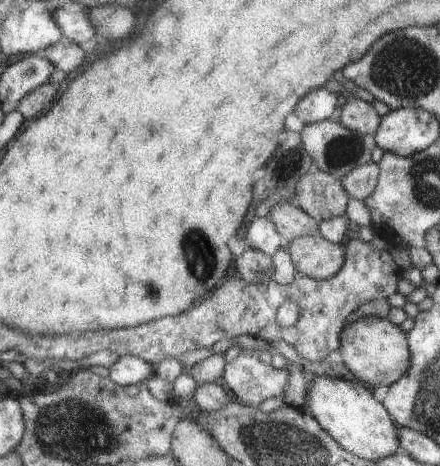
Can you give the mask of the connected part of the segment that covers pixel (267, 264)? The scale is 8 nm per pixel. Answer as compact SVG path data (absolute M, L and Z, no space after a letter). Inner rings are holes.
M247 247L242 255L234 257L239 276L252 284L273 281L272 257L262 251Z

